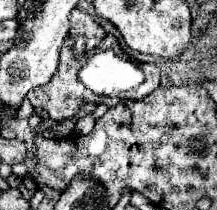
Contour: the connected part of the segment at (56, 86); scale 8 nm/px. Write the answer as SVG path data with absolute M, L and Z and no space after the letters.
M67 38L63 48L61 48L61 58L59 58L59 68L57 72L53 74L53 80L49 80L49 84L41 86L41 88L35 88L29 92L29 100L33 106L39 106L43 110L49 112L49 118L53 120L61 120L61 118L71 118L71 116L77 116L77 112L87 106L87 104L105 104L105 106L115 106L119 104L119 100L123 100L123 96L99 96L99 94L93 94L91 90L87 90L81 82L79 82L79 76L77 76L77 70L79 70L79 62L81 58L73 58L71 54L71 40Z

